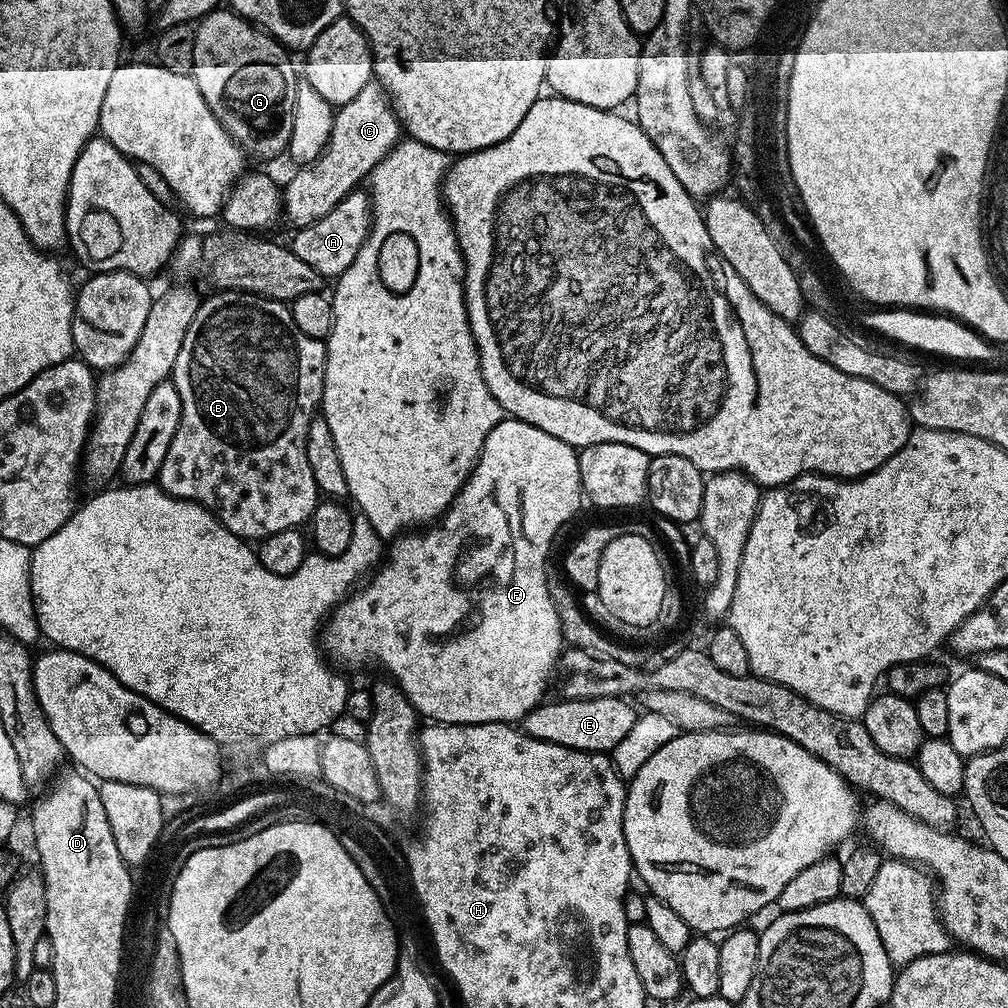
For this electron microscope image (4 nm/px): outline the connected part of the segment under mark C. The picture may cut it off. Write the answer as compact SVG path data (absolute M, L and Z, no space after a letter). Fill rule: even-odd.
M376 82L362 86L354 102L346 102L336 108L334 130L323 154L313 164L297 167L288 185L283 185L283 219L288 219L293 224L292 228L297 230L326 218L340 202L367 181L374 166L386 158L388 151L401 138L400 120L392 109L388 93Z

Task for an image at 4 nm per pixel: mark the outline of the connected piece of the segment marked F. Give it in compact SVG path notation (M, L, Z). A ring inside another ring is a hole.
M501 418L498 426L486 434L486 442L476 465L444 515L423 530L395 537L387 549L386 559L371 573L372 581L365 588L357 587L332 609L322 629L322 651L325 657L344 670L360 668L363 664L381 664L389 672L387 675L400 685L417 713L421 717L428 716L424 718L438 724L506 724L523 721L524 716L530 714L530 710L538 707L549 695L548 683L551 680L553 683L560 654L565 647L564 635L558 622L558 610L548 589L550 572L544 567L548 564L552 539L559 534L560 527L579 510L580 500L582 501L582 489L577 449L562 442L562 438L554 438L554 434L546 434L546 430L538 430L538 426L530 426L530 422Z

